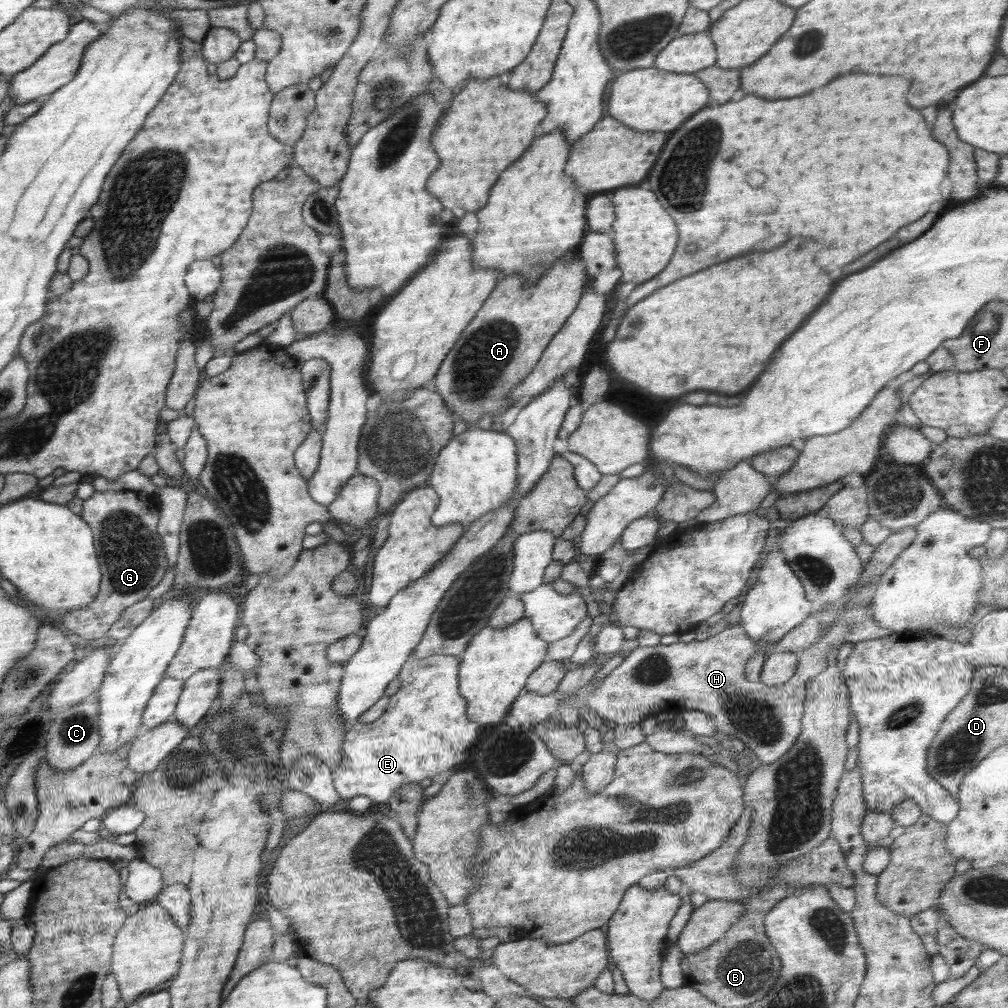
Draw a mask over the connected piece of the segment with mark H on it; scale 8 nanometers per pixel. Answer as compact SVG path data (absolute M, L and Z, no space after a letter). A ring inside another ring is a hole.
M874 577L873 581L867 582L864 586L861 586L857 593L850 599L850 602L844 607L844 610L842 611L842 614L837 618L837 622L834 621L833 625L816 641L814 644L811 644L808 648L805 648L803 651L799 652L800 656L797 660L797 670L794 674L794 676L791 679L788 679L784 684L781 684L780 686L768 686L764 683L753 683L750 682L745 677L745 668L746 663L750 660L750 658L754 658L755 654L759 653L759 644L750 637L746 636L746 631L744 630L744 627L738 623L736 625L731 625L727 627L722 632L710 636L702 641L691 641L691 642L678 642L673 643L670 645L657 645L657 646L642 646L642 647L636 647L635 649L631 650L628 656L624 658L622 663L619 666L616 666L614 670L612 670L603 680L601 680L599 683L595 683L595 681L592 679L591 681L588 681L584 686L581 686L576 690L576 692L572 695L570 695L568 700L568 705L570 707L576 707L578 709L578 712L582 712L582 710L589 708L590 710L594 711L594 714L598 714L600 718L602 718L603 721L610 720L610 722L616 722L616 724L641 724L643 720L645 720L649 714L658 715L665 711L671 711L674 710L676 714L682 714L682 712L686 710L696 710L699 712L704 712L711 714L713 716L713 719L715 720L717 729L721 733L721 736L724 738L728 738L729 736L732 736L733 738L740 738L742 742L744 742L745 746L752 750L752 754L754 756L755 760L759 760L762 765L764 764L772 764L773 762L776 762L777 760L780 760L787 752L789 752L790 747L797 741L797 738L799 737L799 734L802 732L802 723L801 718L804 711L804 701L805 701L805 690L807 682L814 678L817 674L820 674L826 667L827 667L827 654L835 647L835 644L842 645L844 642L862 642L867 640L872 640L876 638L882 638L885 636L888 636L893 633L893 630L890 628L882 628L869 614L869 609L867 608L867 605L870 604L870 601L873 598L875 588L877 587L879 578Z

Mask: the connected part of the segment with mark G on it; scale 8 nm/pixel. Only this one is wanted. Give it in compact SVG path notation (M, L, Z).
M146 491L96 492L83 500L80 517L89 523L93 532L94 546L101 570L101 583L93 604L85 608L69 610L62 618L63 626L72 633L83 637L91 645L101 642L111 630L121 614L130 606L137 604L148 596L162 579L169 568L168 555L165 553L164 539L157 529L160 524L161 496L148 495Z

